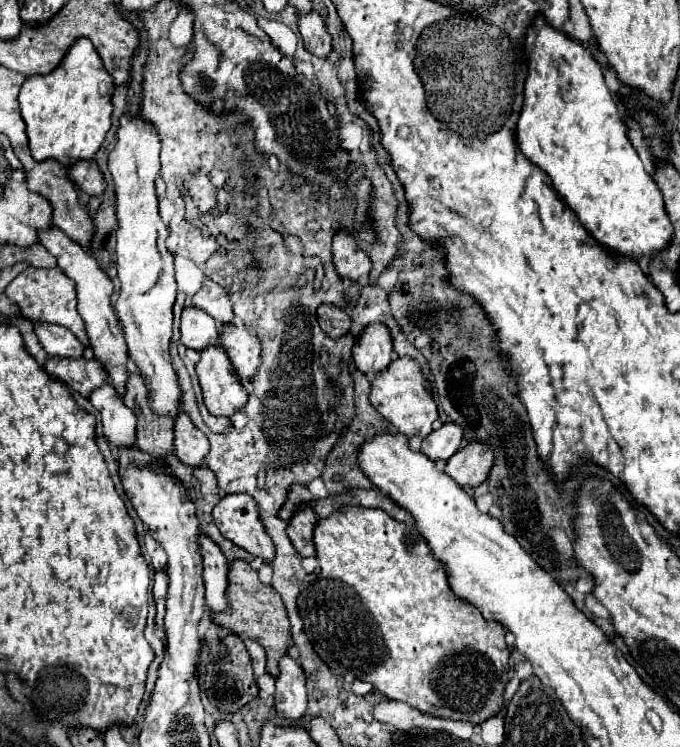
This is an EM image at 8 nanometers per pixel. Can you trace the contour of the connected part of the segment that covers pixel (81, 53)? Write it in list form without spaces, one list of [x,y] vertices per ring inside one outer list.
[[[87,37],[77,39],[61,63],[47,75],[31,75],[27,77],[27,83],[23,83],[19,91],[19,107],[21,107],[21,117],[27,125],[27,137],[29,137],[29,147],[35,159],[55,159],[69,167],[71,163],[79,159],[91,159],[97,149],[103,145],[105,135],[111,127],[111,93],[113,93],[113,79],[105,71],[93,43]]]

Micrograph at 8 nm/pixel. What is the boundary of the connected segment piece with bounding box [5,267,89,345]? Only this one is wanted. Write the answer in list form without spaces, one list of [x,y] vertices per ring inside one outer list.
[[[27,267],[25,271],[21,271],[9,285],[5,295],[19,305],[21,315],[25,319],[31,321],[47,321],[47,323],[55,323],[55,325],[63,325],[67,329],[71,329],[75,333],[75,337],[81,339],[83,345],[89,345],[85,327],[83,327],[83,319],[77,313],[77,289],[75,283],[63,275],[63,271],[59,267],[53,269],[35,269],[35,267]]]

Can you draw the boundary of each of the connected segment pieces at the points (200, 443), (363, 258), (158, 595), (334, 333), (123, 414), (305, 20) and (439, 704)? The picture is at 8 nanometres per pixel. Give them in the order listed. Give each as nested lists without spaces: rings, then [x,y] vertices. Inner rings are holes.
[[[179,411],[175,419],[175,453],[187,465],[201,465],[205,453],[209,451],[209,441],[203,431],[199,431],[185,411]]]
[[[337,233],[333,239],[333,265],[341,279],[363,281],[371,271],[371,259],[357,245],[357,241],[345,233]]]
[[[159,569],[155,571],[155,579],[153,579],[153,599],[155,599],[155,607],[157,607],[157,615],[155,615],[155,625],[161,629],[163,627],[163,617],[165,617],[165,593],[167,593],[167,571]]]
[[[335,305],[319,307],[317,319],[319,319],[319,325],[323,327],[323,331],[331,339],[339,339],[339,337],[347,335],[351,329],[351,315],[345,309],[335,307]]]
[[[107,379],[99,389],[89,395],[89,401],[103,417],[103,433],[113,447],[135,443],[135,413],[125,407],[121,395]]]
[[[311,11],[309,15],[299,15],[299,31],[305,43],[305,49],[321,59],[327,59],[333,53],[333,39],[327,31],[327,25],[317,11]]]
[[[349,505],[345,509],[337,509],[337,513],[333,511],[329,517],[319,519],[315,523],[313,543],[315,543],[315,557],[317,557],[319,565],[311,577],[317,577],[317,579],[305,581],[307,585],[301,591],[301,595],[297,597],[297,607],[299,607],[299,615],[303,619],[305,635],[309,637],[315,653],[333,669],[333,673],[341,675],[341,673],[351,671],[357,679],[371,683],[387,699],[403,701],[403,703],[423,711],[423,713],[429,713],[435,717],[483,723],[487,717],[495,715],[501,709],[503,691],[505,691],[505,685],[509,681],[509,665],[507,665],[509,663],[509,649],[505,643],[505,629],[495,621],[483,619],[483,615],[479,615],[477,607],[473,607],[471,603],[453,595],[453,591],[449,589],[447,575],[445,575],[443,567],[439,563],[435,563],[435,559],[431,559],[431,551],[427,551],[427,545],[423,543],[423,539],[419,539],[419,533],[415,531],[415,527],[409,525],[409,533],[407,533],[405,523],[395,521],[393,517],[389,517],[387,513],[383,513],[379,509],[365,509],[365,507]]]

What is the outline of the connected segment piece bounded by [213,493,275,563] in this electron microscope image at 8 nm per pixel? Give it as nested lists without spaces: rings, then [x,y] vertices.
[[[245,493],[225,495],[213,509],[213,521],[223,537],[247,553],[261,557],[265,563],[271,563],[275,559],[275,545],[257,517],[257,503]]]

